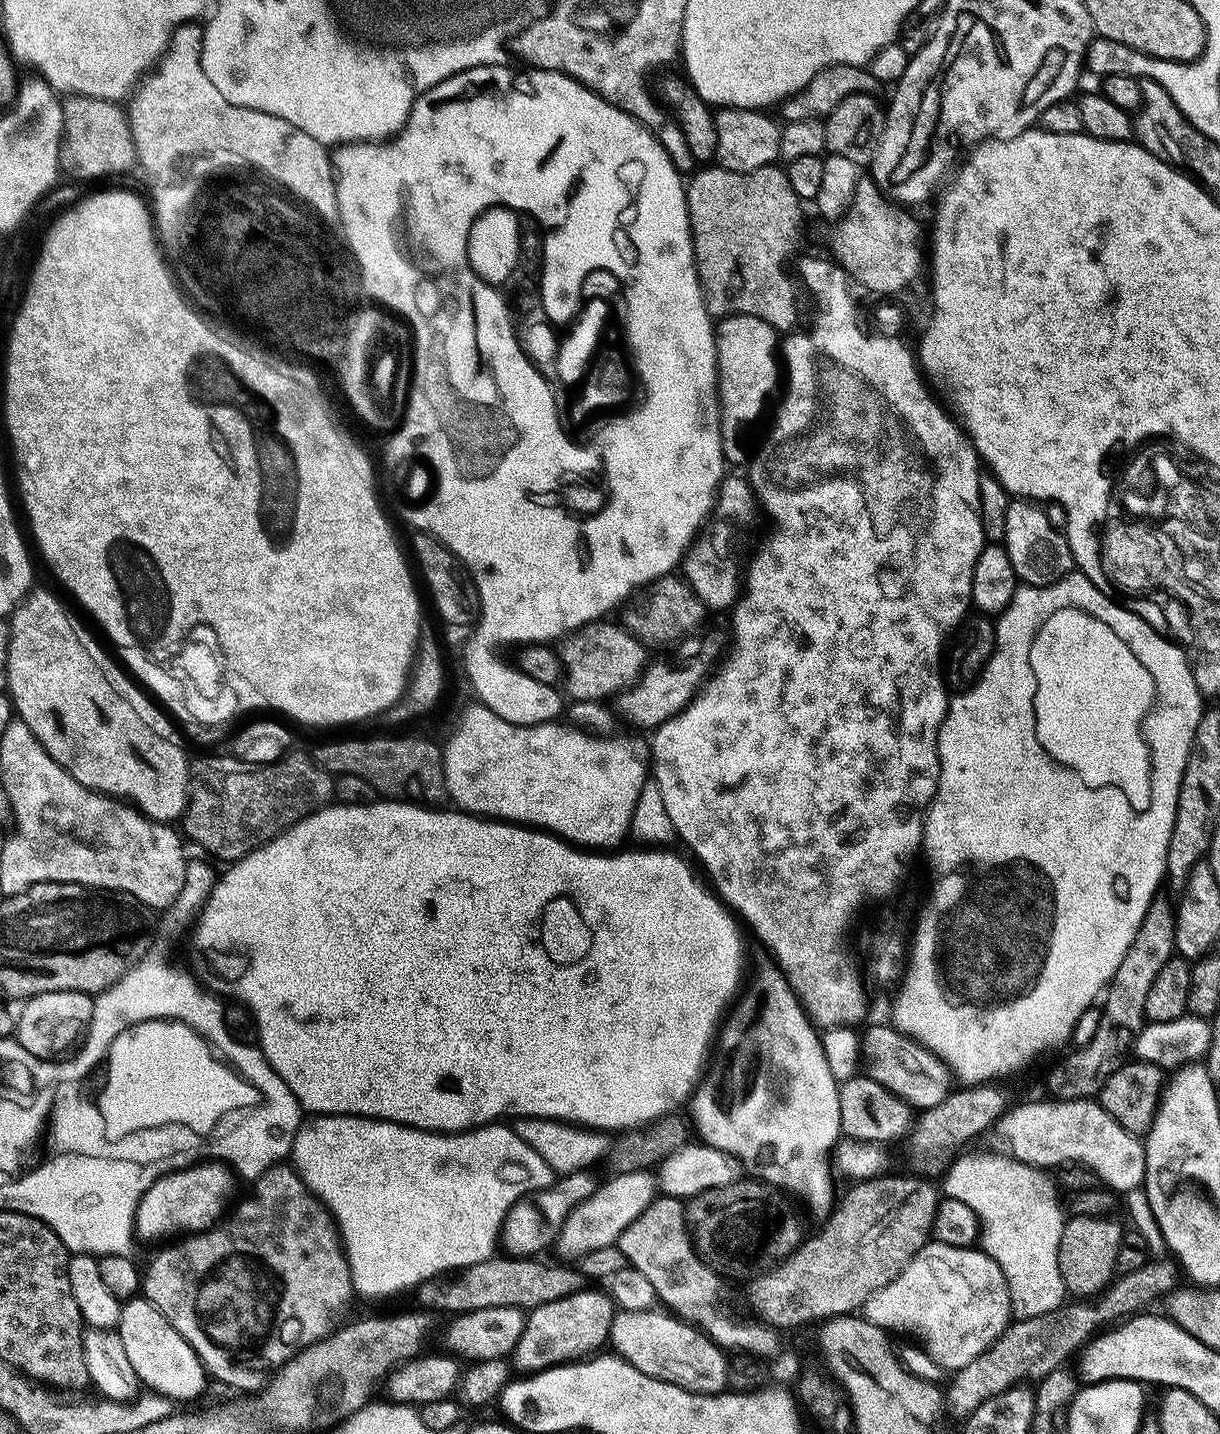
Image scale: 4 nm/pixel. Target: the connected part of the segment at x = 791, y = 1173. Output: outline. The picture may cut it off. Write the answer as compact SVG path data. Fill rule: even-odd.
M771 967L756 980L757 990L764 992L764 1009L753 1018L752 1025L737 1042L720 1080L713 1084L705 1082L697 1088L690 1101L690 1120L695 1135L703 1143L720 1152L730 1153L741 1162L752 1164L759 1152L768 1152L768 1157L760 1164L759 1179L765 1184L776 1185L797 1201L804 1200L805 1206L820 1222L824 1222L832 1215L838 1203L836 1184L832 1181L834 1164L831 1159L827 1160L827 1156L828 1152L832 1154L837 1151L842 1140L842 1088L834 1070L830 1070L821 1033L809 1020L800 997L792 988L791 980L779 967Z

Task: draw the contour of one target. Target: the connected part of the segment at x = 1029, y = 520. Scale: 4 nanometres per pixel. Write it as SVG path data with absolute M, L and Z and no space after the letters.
M1013 499L1004 531L1003 547L1008 549L1008 557L1016 571L1016 579L1029 588L1049 588L1059 580L1077 571L1074 554L1063 531L1056 532L1052 520L1043 512L1041 505L1027 499Z

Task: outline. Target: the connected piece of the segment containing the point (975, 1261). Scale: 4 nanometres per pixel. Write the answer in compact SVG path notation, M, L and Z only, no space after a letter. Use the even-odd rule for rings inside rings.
M929 1242L916 1255L914 1262L910 1262L910 1266L906 1266L906 1270L902 1270L894 1282L890 1282L890 1286L878 1290L878 1294L866 1302L862 1316L889 1334L912 1334L916 1339L913 1341L919 1341L924 1352L930 1354L940 1368L952 1374L962 1371L980 1355L986 1354L1014 1320L1012 1295L998 1262L976 1248L955 1248L935 1242Z

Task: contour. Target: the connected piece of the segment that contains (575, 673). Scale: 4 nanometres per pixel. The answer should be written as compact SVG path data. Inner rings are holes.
M597 622L591 625L592 640L588 634L580 634L568 649L563 649L562 659L566 669L568 692L576 702L604 702L607 696L619 697L643 677L649 667L649 649L639 635L627 632L612 622Z

